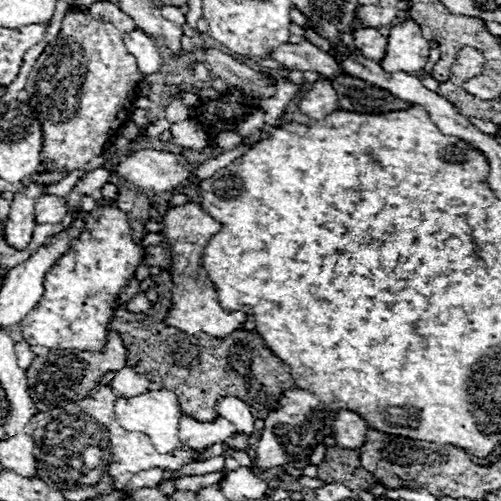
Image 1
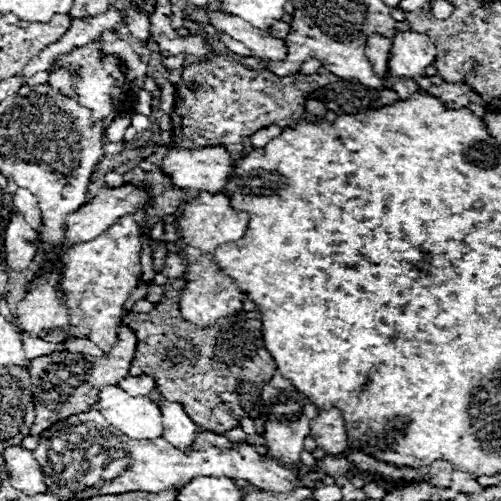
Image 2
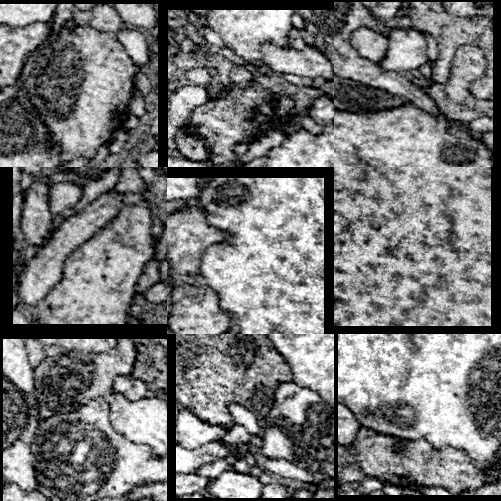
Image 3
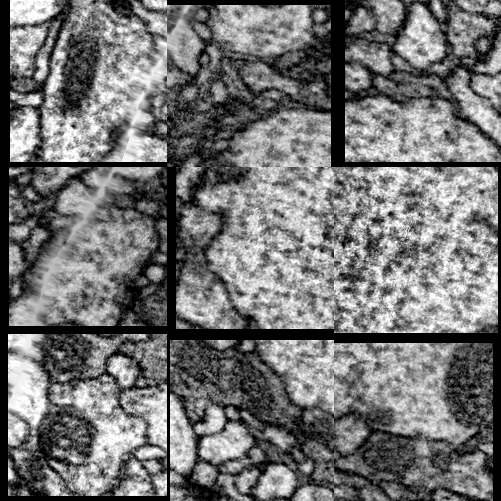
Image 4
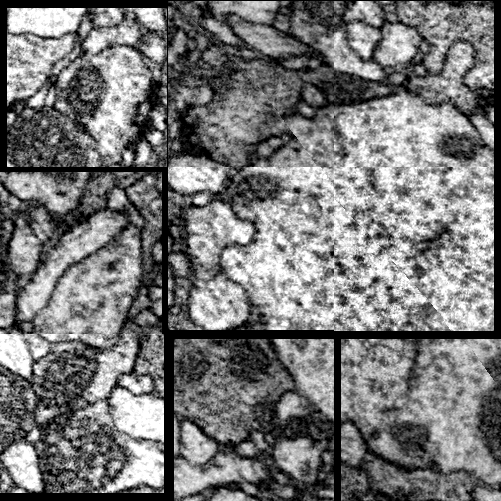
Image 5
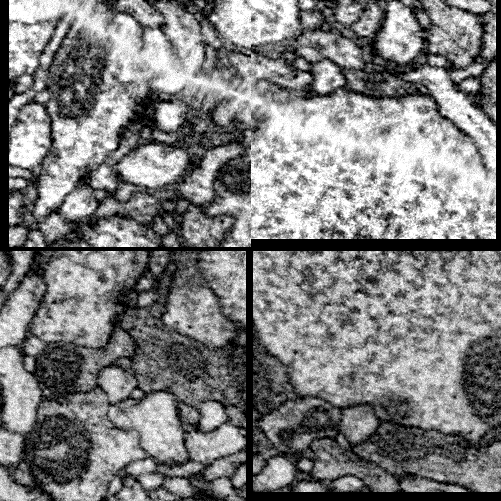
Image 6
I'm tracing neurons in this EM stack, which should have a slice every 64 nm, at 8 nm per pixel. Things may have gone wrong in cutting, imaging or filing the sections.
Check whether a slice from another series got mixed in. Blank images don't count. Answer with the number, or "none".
none

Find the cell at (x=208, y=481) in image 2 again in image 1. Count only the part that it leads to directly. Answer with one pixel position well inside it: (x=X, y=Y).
(x=241, y=486)

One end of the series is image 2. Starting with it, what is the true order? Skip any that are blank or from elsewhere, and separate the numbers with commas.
2, 5, 3, 1, 6, 4

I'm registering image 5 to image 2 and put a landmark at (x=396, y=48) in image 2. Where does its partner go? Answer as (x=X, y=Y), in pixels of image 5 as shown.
(x=381, y=40)

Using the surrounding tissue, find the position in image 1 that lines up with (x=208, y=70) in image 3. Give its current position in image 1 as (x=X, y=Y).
(x=201, y=63)

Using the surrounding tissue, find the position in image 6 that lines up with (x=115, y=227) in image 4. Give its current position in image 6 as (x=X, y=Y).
(x=118, y=239)

